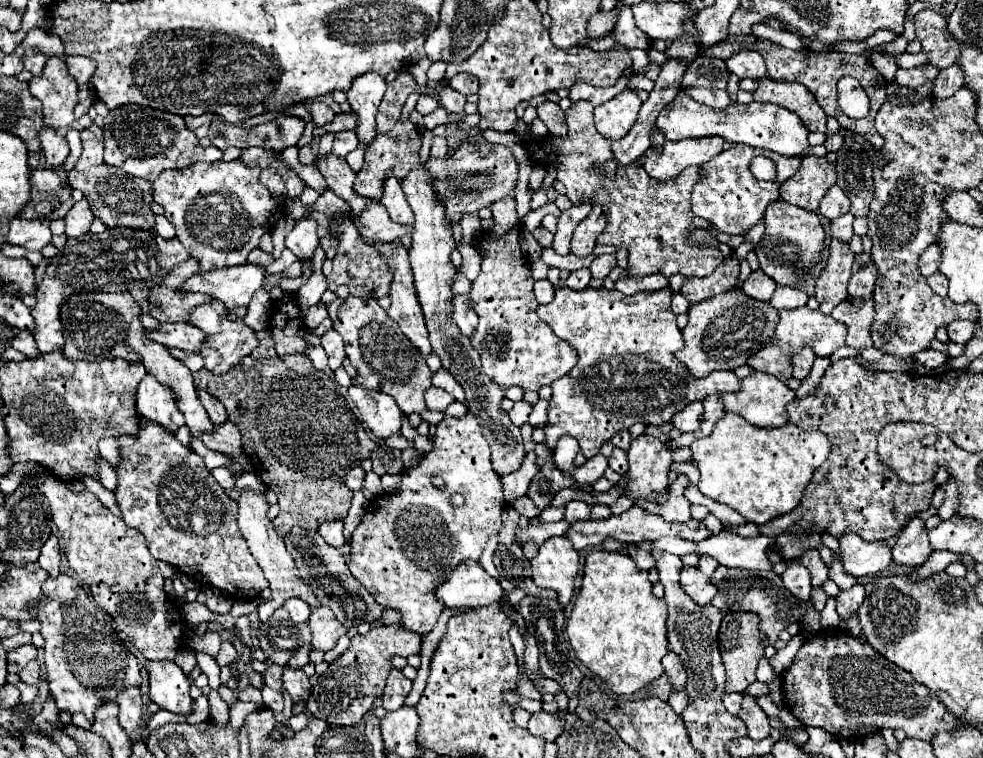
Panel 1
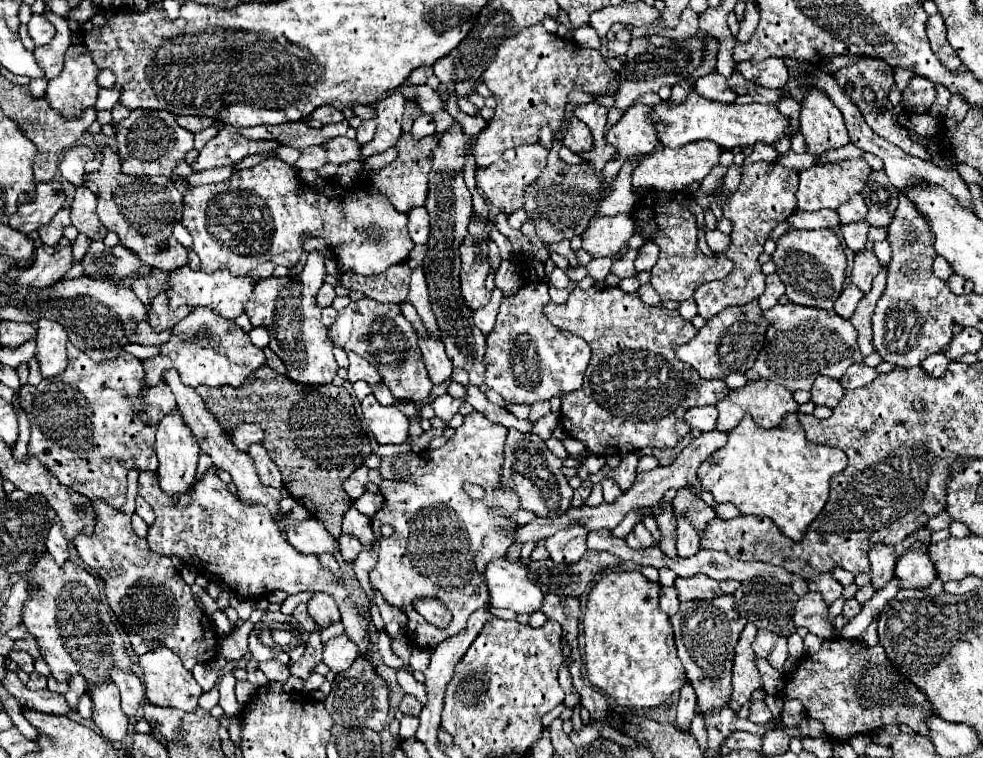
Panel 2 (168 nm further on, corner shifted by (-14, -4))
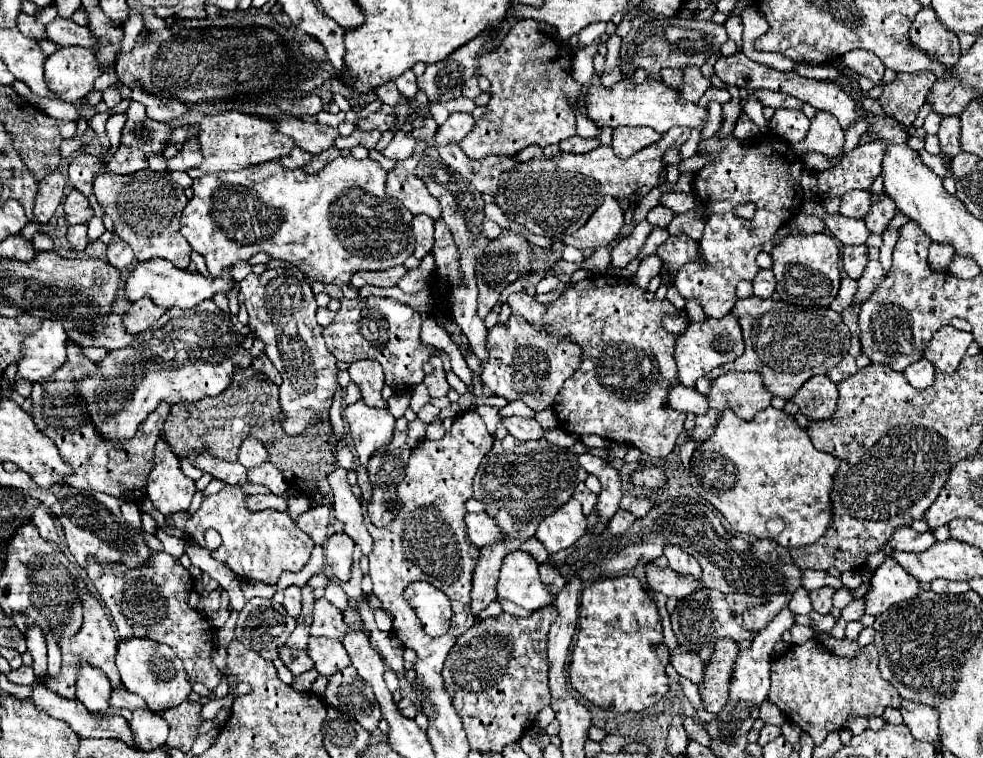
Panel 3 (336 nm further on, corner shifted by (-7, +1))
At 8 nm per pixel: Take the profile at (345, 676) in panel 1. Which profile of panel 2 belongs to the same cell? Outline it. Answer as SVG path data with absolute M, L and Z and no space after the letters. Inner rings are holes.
M362 654L354 660L354 664L338 674L332 682L332 690L324 700L326 710L330 712L334 724L342 726L366 726L376 732L380 732L386 726L388 718L388 706L390 706L390 686L386 680L378 674L374 664L368 658L362 658Z

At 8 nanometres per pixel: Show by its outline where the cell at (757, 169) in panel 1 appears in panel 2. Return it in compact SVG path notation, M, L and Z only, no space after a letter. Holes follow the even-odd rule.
M856 158L856 160L842 160L842 162L828 162L828 164L818 164L818 166L810 166L808 170L800 172L800 182L798 182L798 190L796 190L796 198L798 198L798 208L800 210L822 210L822 208L830 208L830 210L838 210L840 204L844 204L850 196L858 194L866 182L866 178L870 176L870 166L866 164L864 158Z

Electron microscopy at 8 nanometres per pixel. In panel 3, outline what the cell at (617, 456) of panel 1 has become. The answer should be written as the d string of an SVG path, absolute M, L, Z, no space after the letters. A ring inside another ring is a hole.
M585 453L579 457L579 463L581 467L595 475L603 489L599 493L599 499L597 499L597 505L595 505L595 513L597 513L597 525L593 527L593 533L599 533L607 527L609 519L615 515L615 511L619 509L619 501L621 501L621 477L617 473L615 467L611 467L605 459L601 457L595 457L591 453Z

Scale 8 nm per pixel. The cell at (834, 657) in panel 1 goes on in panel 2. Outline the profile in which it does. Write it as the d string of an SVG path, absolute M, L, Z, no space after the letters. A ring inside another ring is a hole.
M852 638L824 640L814 656L798 662L792 678L786 680L784 694L800 700L808 716L820 720L826 736L836 740L848 740L856 734L872 736L878 728L890 724L906 724L916 734L930 738L926 718L934 714L934 706L918 686L894 670L880 644L864 646Z

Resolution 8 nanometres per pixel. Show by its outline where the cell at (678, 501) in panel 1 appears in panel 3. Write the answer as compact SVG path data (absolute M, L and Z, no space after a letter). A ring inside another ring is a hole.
M669 545L665 549L665 557L669 559L669 567L679 573L679 577L693 577L697 583L701 583L701 567L699 563L687 555L683 549L675 547L675 545Z

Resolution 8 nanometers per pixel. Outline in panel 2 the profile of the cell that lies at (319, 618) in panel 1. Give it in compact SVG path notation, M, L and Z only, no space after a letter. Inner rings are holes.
M346 632L330 638L324 646L324 662L334 672L342 672L342 670L350 668L352 662L356 660L356 656L358 656L358 646L354 646L354 642L350 642Z

